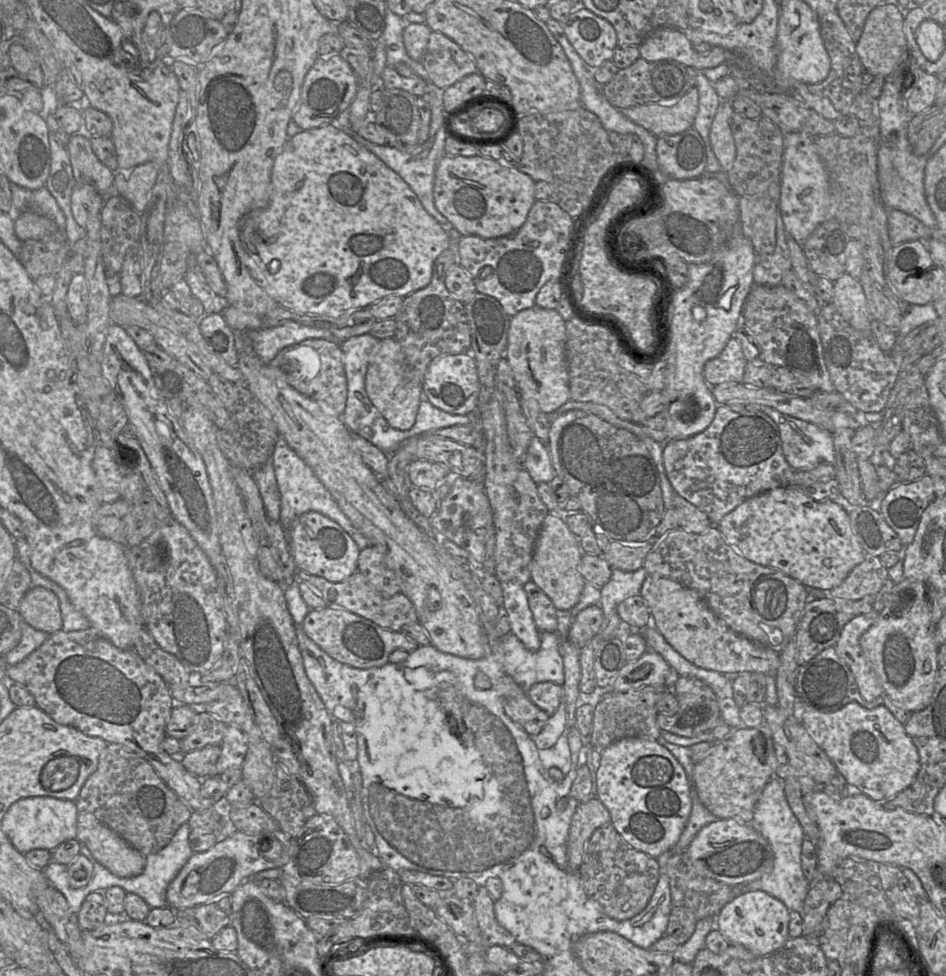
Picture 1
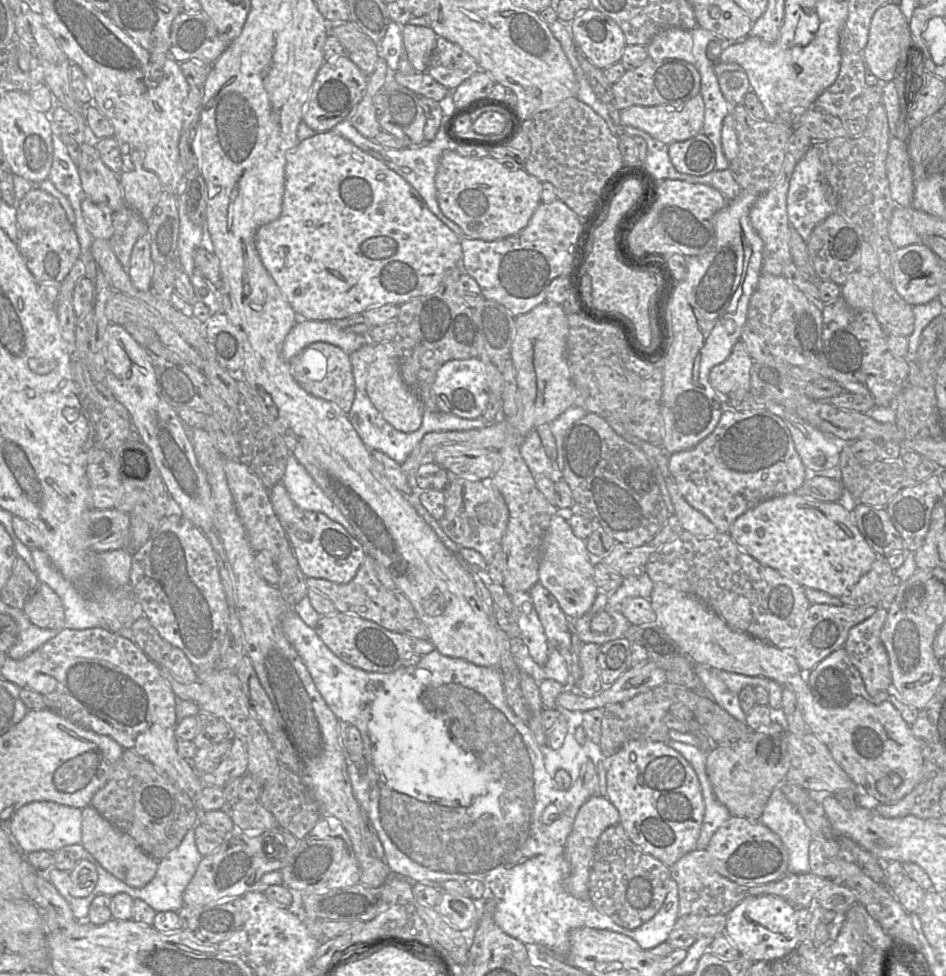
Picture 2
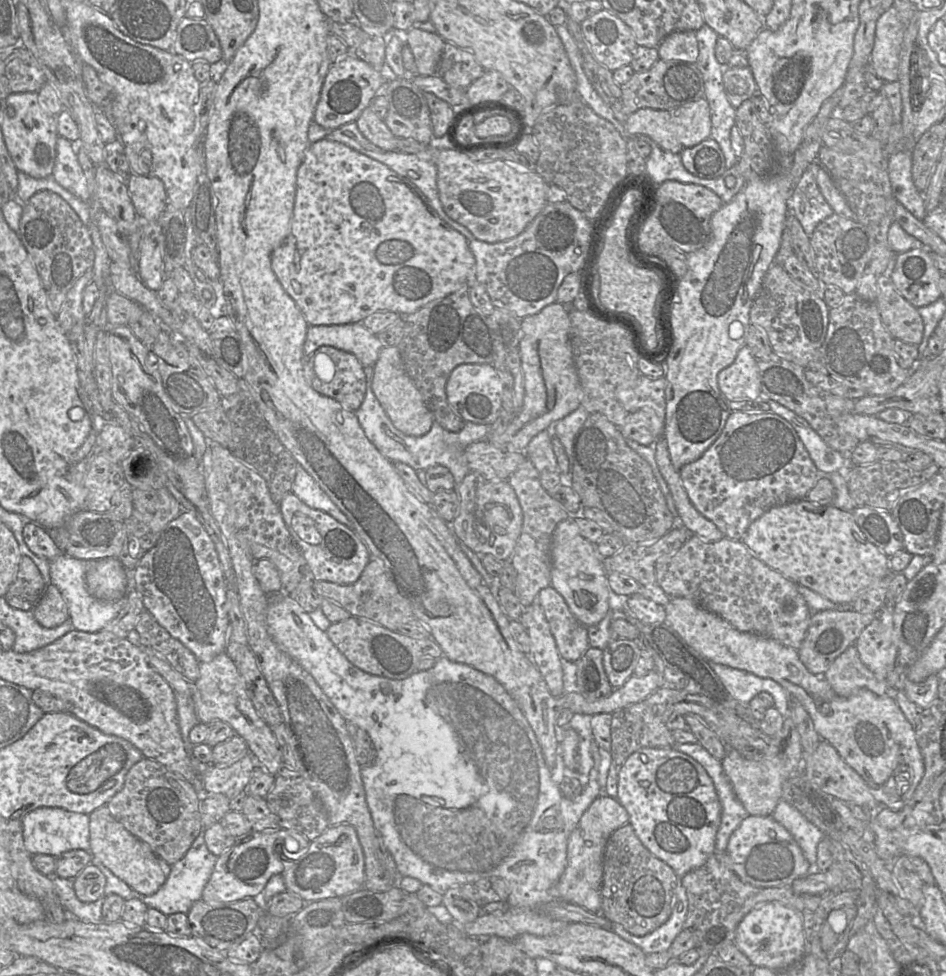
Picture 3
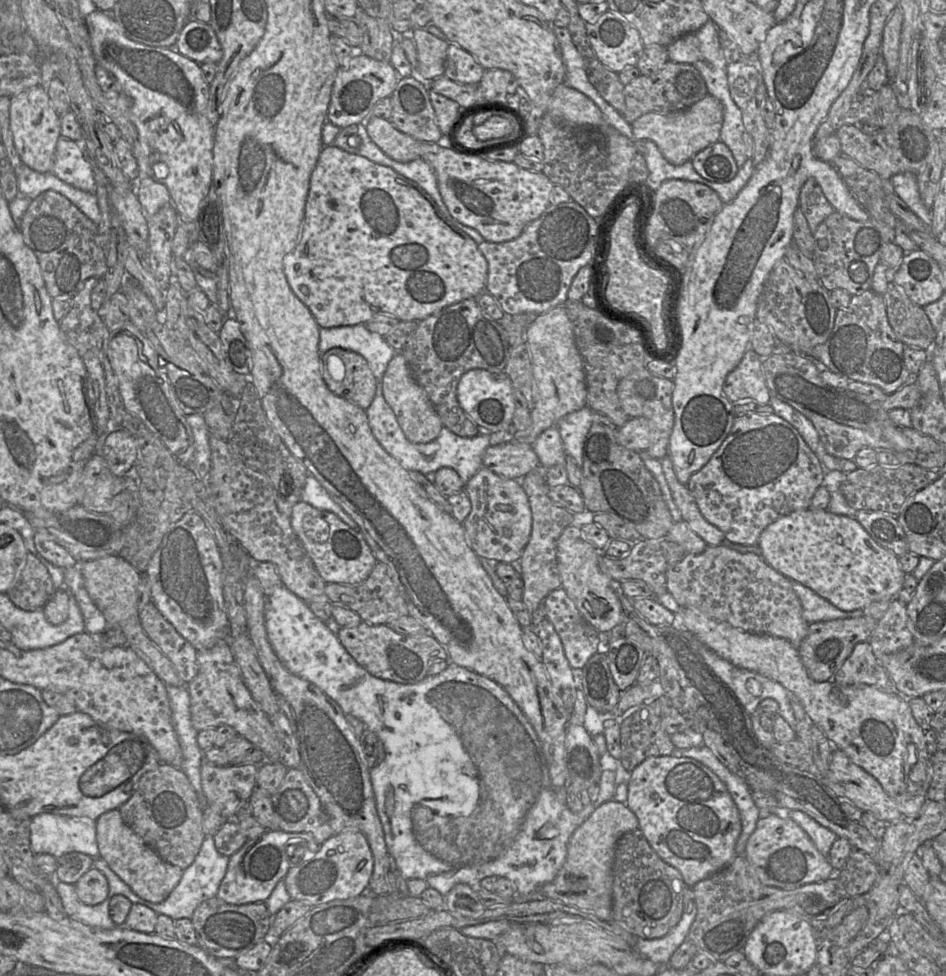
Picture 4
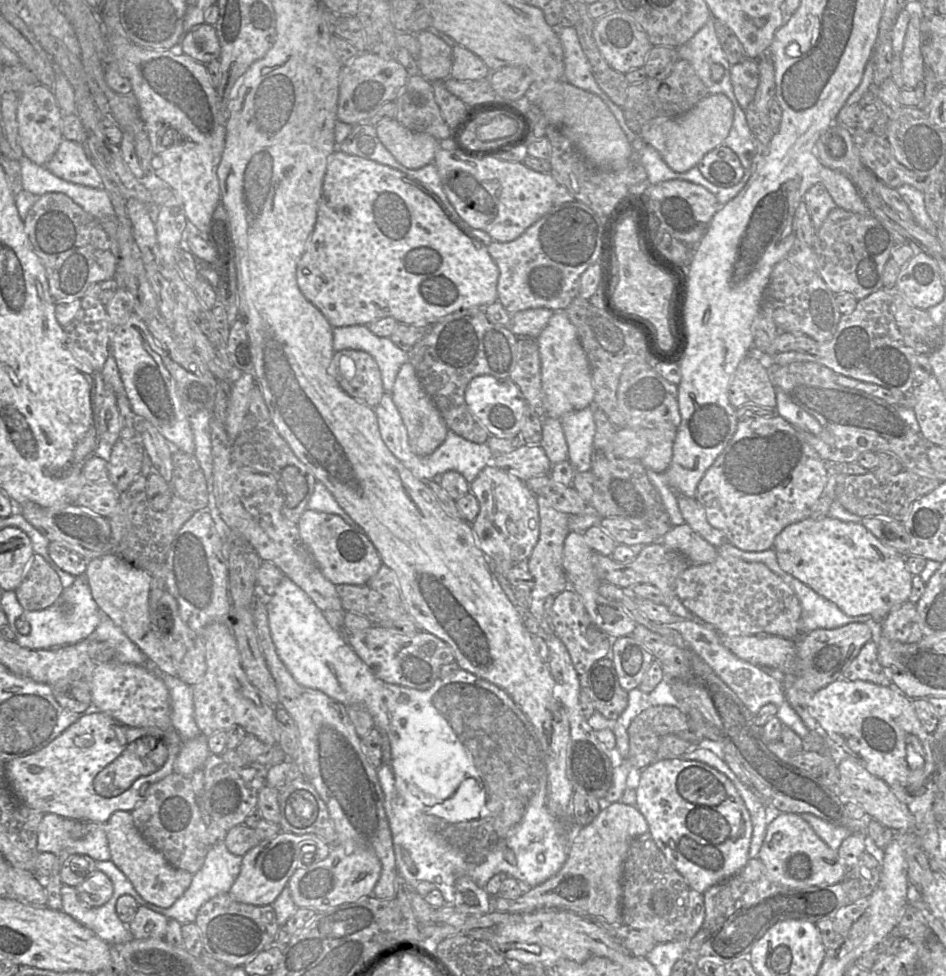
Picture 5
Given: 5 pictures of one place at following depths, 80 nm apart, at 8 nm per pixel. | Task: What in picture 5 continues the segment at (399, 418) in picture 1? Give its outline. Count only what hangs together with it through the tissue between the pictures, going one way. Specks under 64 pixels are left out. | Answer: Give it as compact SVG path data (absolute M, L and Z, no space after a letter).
M409 361L400 367L390 394L406 426L413 452L422 456L433 453L445 440L448 427L438 408L422 387L415 368Z

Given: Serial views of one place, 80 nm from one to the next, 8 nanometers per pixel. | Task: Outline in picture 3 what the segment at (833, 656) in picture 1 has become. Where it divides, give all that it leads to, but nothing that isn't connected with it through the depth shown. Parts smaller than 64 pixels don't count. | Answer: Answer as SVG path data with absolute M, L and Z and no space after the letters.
M854 645L848 647L834 660L823 677L832 690L841 697L850 697L860 690L887 696L887 690L894 688L887 679L880 680L875 677L861 661Z

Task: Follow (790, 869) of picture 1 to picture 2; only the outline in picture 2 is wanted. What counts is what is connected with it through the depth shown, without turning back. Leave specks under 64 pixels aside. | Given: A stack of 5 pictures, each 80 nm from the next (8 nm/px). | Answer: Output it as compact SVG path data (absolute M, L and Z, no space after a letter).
M779 787L774 789L770 795L759 822L777 834L783 842L789 855L789 873L804 874L810 871L809 845L812 841L811 831Z

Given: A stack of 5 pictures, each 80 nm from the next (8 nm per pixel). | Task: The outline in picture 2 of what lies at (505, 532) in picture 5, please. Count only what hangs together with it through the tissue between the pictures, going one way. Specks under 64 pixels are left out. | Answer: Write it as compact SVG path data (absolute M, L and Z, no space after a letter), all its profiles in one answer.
M459 477L446 487L445 513L438 521L443 532L460 548L477 551L487 564L501 550L501 540L506 530L508 509L502 495L490 484L490 479L470 480Z

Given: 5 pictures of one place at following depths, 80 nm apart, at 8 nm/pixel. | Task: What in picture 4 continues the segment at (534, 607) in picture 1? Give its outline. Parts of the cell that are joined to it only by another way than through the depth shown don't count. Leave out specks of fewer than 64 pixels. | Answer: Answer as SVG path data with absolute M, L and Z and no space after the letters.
M561 587L550 592L543 600L546 617L552 623L563 644L565 656L571 668L583 669L587 661L598 652L599 631L597 631L579 612L575 603Z

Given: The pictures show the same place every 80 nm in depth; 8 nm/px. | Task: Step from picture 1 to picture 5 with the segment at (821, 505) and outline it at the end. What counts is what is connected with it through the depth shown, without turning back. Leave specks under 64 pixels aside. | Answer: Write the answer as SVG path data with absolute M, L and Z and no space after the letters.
M829 516L807 518L784 528L776 536L772 550L784 572L834 603L848 616L882 616L883 620L893 608L907 602L911 594L913 575L907 569L905 557L881 543L860 523L844 522Z

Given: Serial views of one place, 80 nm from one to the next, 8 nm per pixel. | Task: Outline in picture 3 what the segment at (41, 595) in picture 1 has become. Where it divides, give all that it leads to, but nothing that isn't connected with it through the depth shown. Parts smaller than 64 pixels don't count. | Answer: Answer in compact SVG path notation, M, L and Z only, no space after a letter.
M53 584L46 585L43 595L32 611L37 622L45 628L58 627L69 618L68 605Z

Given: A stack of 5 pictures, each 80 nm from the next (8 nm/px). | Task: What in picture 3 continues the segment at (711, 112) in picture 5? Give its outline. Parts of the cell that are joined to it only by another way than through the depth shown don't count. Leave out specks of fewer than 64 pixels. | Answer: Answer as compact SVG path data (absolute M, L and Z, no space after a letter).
M702 98L674 110L643 108L631 114L622 124L631 135L649 136L662 149L679 154L683 149L693 147L710 137L710 107L708 101Z

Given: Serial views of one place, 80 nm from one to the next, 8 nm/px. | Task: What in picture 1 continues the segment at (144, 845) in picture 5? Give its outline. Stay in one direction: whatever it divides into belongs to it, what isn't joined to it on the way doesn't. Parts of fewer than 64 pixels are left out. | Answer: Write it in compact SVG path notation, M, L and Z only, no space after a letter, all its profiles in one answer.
M78 813L76 839L115 876L132 878L144 870L145 856L91 813Z

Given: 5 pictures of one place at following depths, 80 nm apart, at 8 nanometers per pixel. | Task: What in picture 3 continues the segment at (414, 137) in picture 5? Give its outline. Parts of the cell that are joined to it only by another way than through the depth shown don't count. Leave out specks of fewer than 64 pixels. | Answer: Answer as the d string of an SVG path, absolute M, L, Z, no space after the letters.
M372 102L355 121L359 131L372 144L384 151L396 151L396 137L372 110Z

